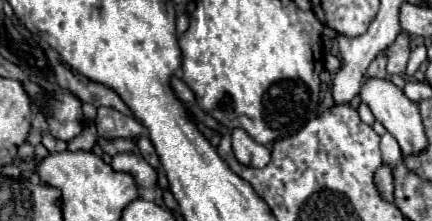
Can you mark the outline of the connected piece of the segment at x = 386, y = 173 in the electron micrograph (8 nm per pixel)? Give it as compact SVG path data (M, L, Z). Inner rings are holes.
M382 164L374 174L374 184L380 196L388 202L394 202L394 170L388 164Z

